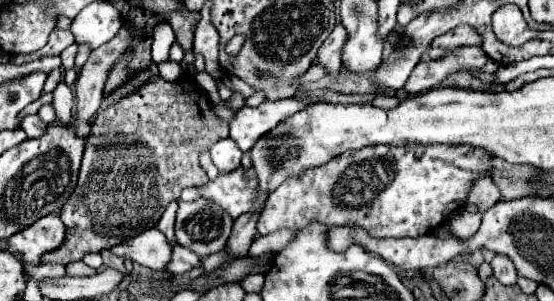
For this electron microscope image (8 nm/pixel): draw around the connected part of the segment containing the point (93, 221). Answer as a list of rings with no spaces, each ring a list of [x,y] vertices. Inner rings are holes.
[[[157,76],[129,96],[123,96],[117,104],[99,112],[91,122],[91,134],[85,138],[85,154],[77,188],[61,208],[61,220],[67,226],[67,236],[57,250],[41,256],[41,264],[69,264],[81,260],[87,252],[107,250],[113,244],[121,244],[141,234],[145,228],[157,226],[167,204],[171,200],[179,200],[183,188],[203,186],[209,182],[207,172],[199,164],[199,156],[203,150],[227,136],[227,122],[213,112],[209,96],[193,78],[167,82]]]

